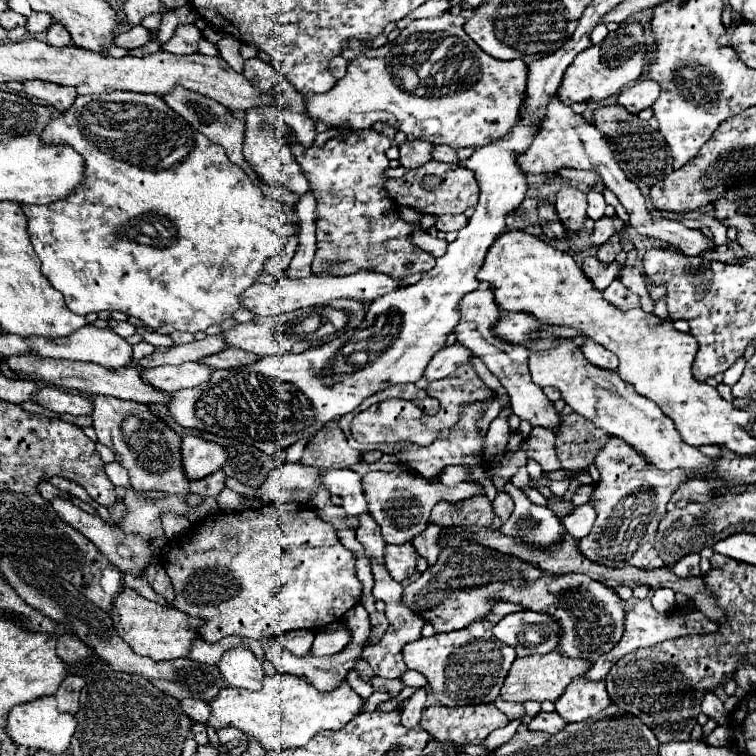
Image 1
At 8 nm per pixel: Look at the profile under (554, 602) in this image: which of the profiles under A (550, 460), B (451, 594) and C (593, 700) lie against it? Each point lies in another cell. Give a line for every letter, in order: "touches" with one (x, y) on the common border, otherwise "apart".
A: apart
B: touches (519, 585)
C: apart

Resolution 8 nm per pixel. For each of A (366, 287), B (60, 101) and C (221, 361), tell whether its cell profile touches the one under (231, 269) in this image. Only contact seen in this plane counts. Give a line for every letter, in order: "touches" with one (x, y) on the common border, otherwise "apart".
A: touches (242, 294)
B: touches (71, 105)
C: apart

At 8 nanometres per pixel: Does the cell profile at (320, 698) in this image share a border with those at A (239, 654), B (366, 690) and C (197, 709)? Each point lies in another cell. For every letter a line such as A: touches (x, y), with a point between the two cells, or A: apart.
A: touches (246, 688)
B: touches (355, 689)
C: touches (210, 712)

